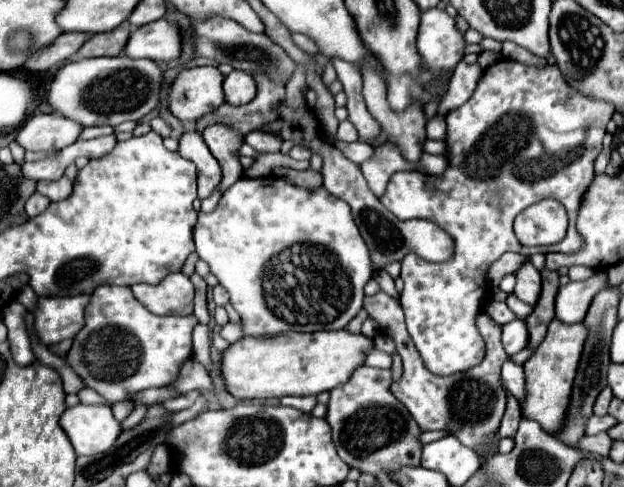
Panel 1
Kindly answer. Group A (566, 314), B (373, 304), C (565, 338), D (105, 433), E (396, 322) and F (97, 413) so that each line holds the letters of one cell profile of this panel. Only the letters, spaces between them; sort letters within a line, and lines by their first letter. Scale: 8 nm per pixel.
A
B E
C
D F

